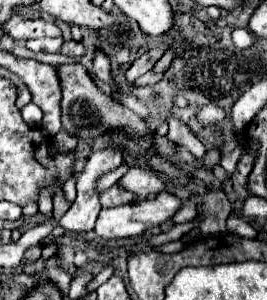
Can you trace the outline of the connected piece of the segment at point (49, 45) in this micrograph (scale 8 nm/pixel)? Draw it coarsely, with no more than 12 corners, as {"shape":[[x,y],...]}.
{"shape":[[63,38],[27,40],[33,52],[59,52]]}

